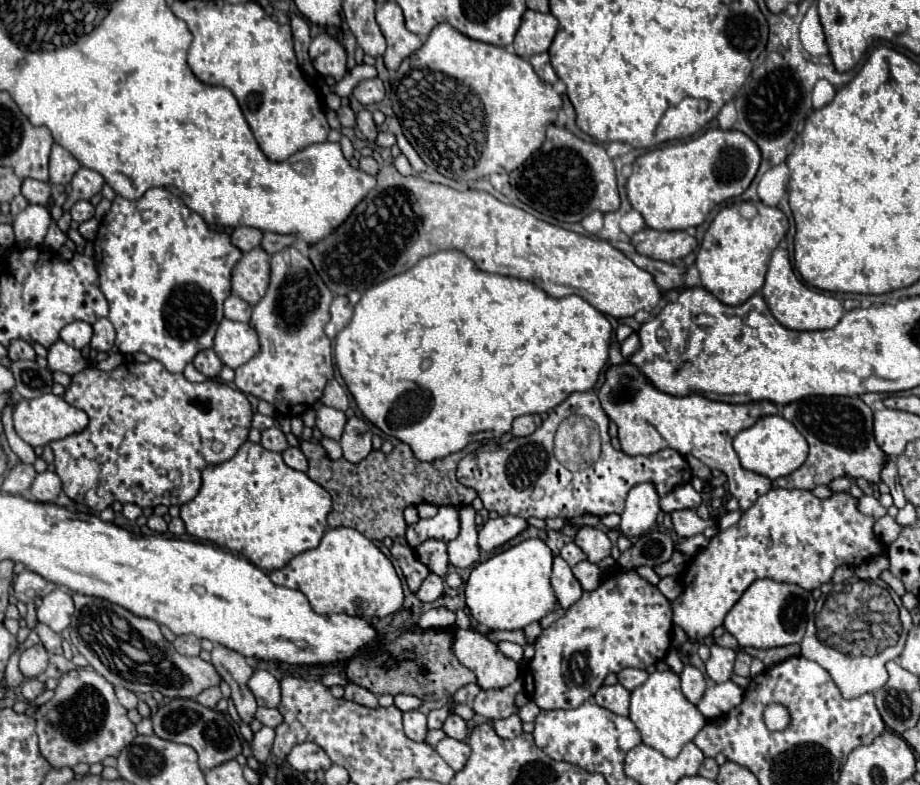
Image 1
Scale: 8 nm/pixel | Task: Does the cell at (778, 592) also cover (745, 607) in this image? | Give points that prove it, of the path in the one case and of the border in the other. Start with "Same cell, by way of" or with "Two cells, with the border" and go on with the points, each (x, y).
Same cell, by way of (762, 606), (745, 606)

